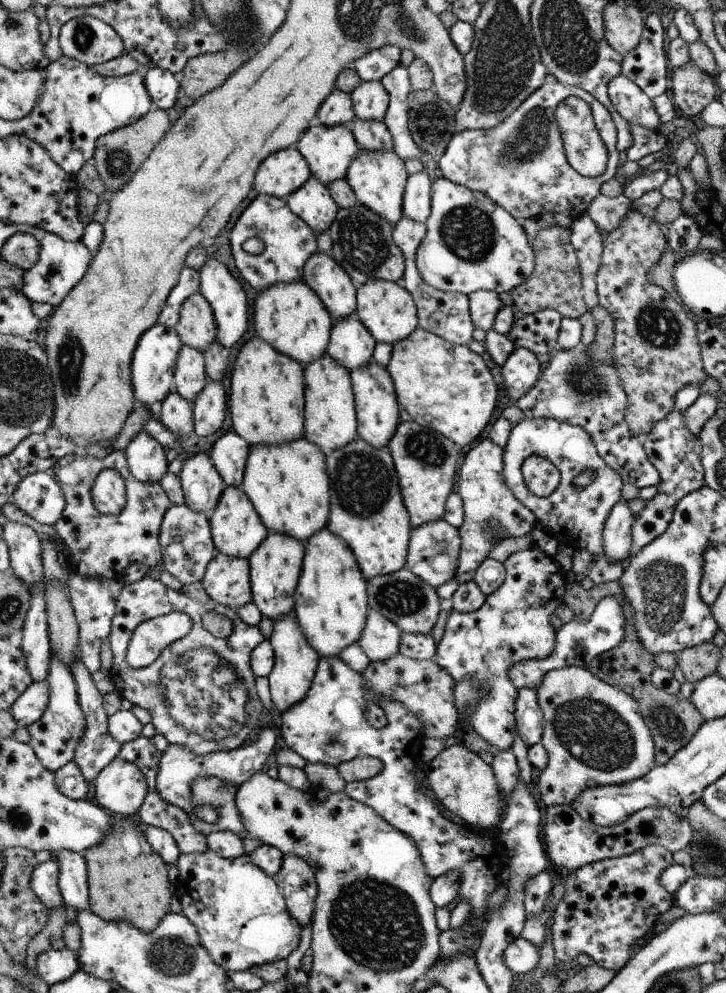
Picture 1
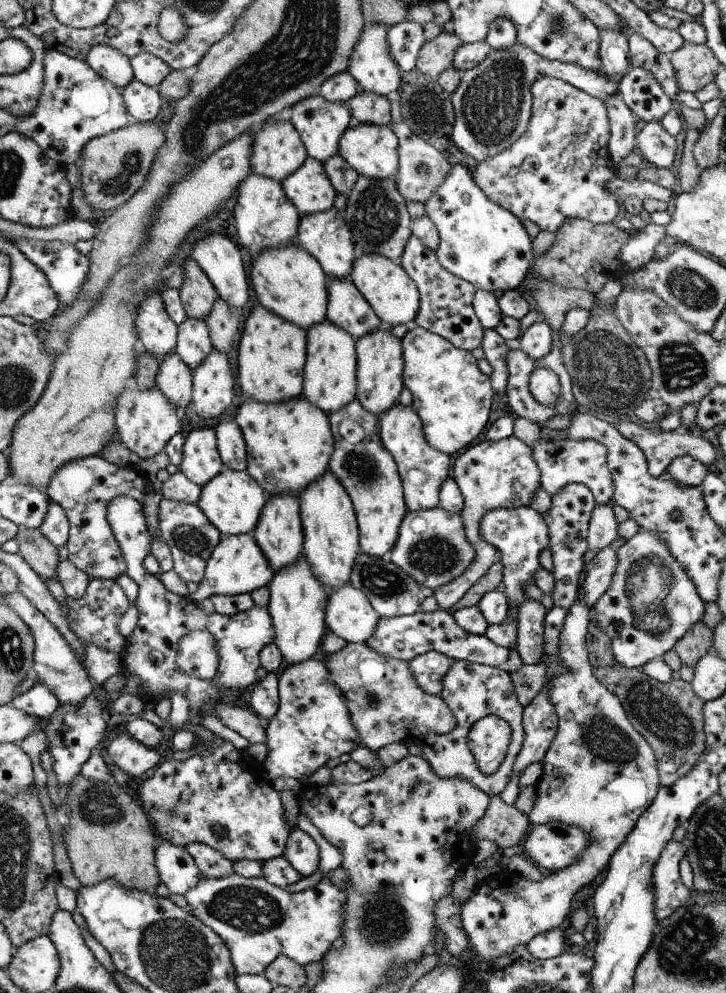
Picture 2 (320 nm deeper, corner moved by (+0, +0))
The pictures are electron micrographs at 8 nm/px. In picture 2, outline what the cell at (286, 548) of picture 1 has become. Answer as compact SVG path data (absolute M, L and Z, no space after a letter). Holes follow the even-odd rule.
M280 493L270 497L264 507L261 521L252 533L256 536L258 546L265 551L270 566L278 572L280 569L289 568L294 561L298 561L300 554L303 554L304 531L299 496Z

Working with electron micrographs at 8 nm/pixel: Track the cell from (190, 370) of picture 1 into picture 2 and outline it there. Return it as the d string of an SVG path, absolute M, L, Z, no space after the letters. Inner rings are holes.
M186 317L184 322L177 325L178 337L175 351L181 355L184 361L194 370L212 352L213 344L209 335L208 325L205 319L195 319Z

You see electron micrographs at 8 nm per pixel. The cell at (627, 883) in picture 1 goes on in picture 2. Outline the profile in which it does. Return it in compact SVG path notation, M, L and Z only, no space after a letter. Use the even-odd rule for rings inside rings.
M672 840L665 849L662 851L661 857L656 861L653 870L653 883L656 898L656 915L658 921L665 920L673 914L676 909L682 908L686 905L686 900L690 896L690 888L688 888L685 883L682 882L680 873L681 860L686 856L687 852L683 847L682 842Z

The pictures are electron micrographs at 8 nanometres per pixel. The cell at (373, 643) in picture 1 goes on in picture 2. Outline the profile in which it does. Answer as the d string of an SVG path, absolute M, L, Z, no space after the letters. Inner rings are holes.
M348 582L333 590L326 624L332 633L349 643L365 643L376 633L381 614L374 610L365 591Z

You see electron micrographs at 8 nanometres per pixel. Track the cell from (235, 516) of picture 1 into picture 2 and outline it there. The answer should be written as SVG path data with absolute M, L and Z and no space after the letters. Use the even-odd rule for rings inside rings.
M224 468L214 477L210 486L201 487L198 506L204 511L206 518L213 523L222 534L227 536L252 533L257 528L260 512L264 510L264 489L248 471L237 471Z

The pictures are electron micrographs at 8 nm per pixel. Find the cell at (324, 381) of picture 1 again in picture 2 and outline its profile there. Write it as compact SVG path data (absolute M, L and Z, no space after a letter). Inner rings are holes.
M322 321L309 330L309 354L304 366L304 394L314 406L336 413L356 399L356 353L349 331L332 321Z

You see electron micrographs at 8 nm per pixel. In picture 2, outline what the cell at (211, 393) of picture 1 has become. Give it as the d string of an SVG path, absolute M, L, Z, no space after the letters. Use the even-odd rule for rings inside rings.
M213 349L193 371L192 404L204 418L220 416L234 398L234 376L228 356Z

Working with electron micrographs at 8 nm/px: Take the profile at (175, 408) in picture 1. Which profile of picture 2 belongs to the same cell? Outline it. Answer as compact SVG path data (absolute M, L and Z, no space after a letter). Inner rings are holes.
M175 350L160 359L157 387L179 408L185 408L193 398L193 371Z

